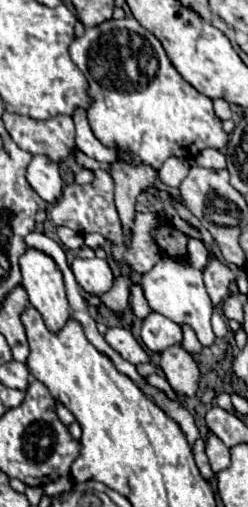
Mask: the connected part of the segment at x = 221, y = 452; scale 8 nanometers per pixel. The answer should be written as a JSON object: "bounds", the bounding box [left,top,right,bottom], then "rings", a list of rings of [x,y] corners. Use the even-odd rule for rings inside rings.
{"bounds":[204,431,231,471],"rings":[[[212,431],[206,433],[204,441],[206,441],[206,455],[208,455],[209,463],[212,463],[212,469],[220,471],[220,469],[228,468],[231,464],[229,448],[220,439],[216,439]]]}

